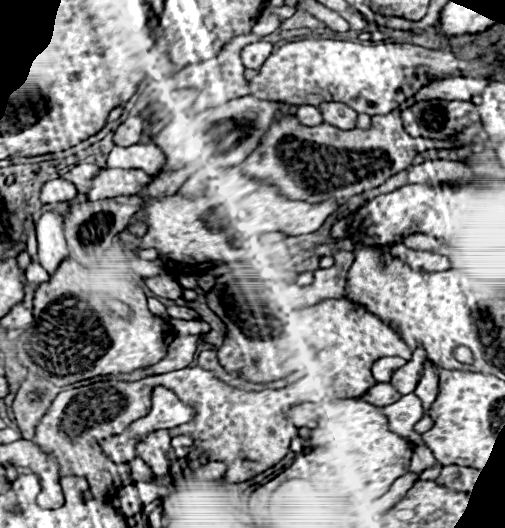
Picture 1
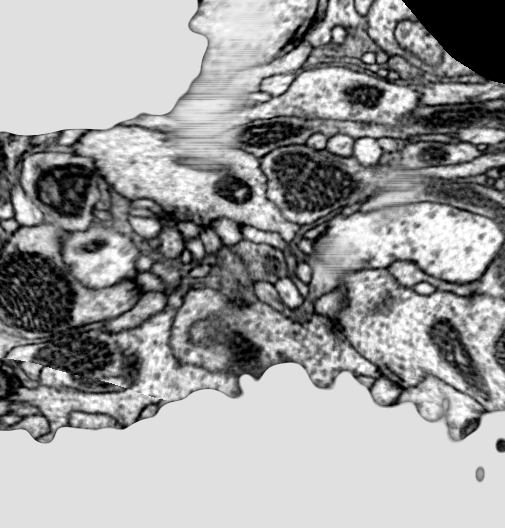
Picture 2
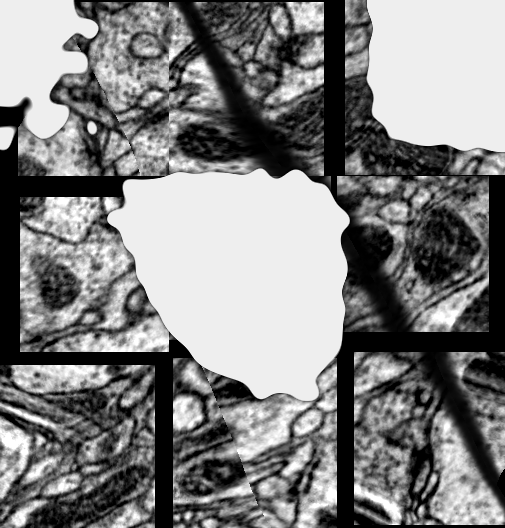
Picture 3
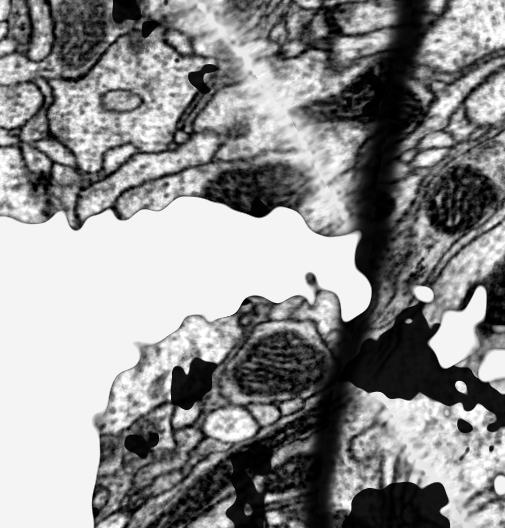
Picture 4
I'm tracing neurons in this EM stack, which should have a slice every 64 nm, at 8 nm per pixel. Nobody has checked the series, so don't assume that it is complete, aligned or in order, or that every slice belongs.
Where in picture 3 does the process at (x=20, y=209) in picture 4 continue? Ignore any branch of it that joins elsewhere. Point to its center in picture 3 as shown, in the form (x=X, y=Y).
(x=50, y=160)

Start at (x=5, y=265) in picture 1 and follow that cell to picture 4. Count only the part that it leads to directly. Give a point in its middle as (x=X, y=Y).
(x=497, y=104)

